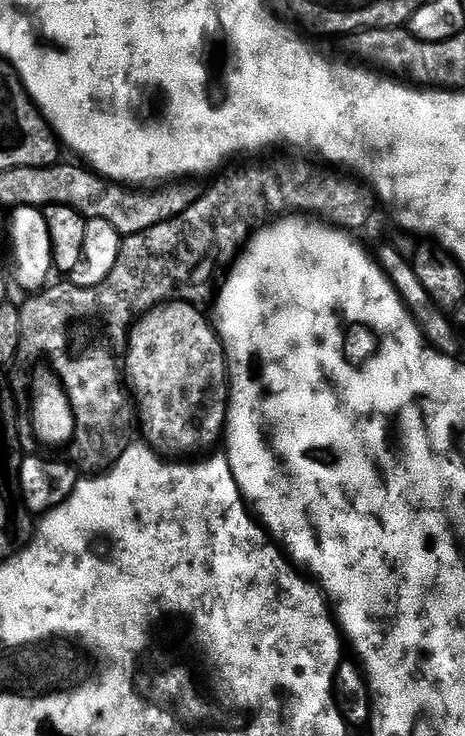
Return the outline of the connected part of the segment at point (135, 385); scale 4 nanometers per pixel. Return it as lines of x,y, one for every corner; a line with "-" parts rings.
170,300
163,304
158,304
154,308
148,309
147,312
143,313
131,325
130,331
127,333
126,341
128,340
128,353
123,353
122,356
122,380
128,388
132,391
132,396
136,399
136,404
134,403
134,412
138,417
138,428
144,431
143,439
146,441
148,447
152,448
153,451
159,452
168,458
184,458
187,452
200,452
196,454
204,454
209,450
207,448
212,448
221,439
222,433
224,431
224,425
226,423
226,412
216,399
221,399
222,394
227,393
228,381
226,379
228,374
228,361
224,358
224,348
220,345
220,337
216,335
215,327
199,312
197,305
195,303
189,302
187,300

